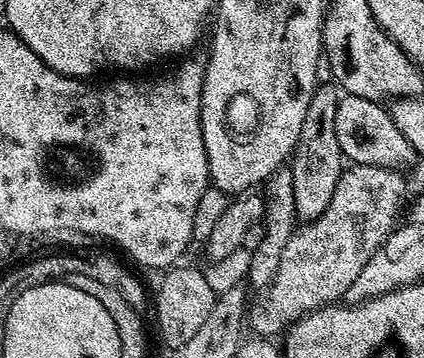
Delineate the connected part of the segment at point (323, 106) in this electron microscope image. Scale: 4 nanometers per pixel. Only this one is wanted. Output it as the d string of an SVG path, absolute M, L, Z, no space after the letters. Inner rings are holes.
M318 85L313 91L297 147L293 149L291 165L288 167L295 188L295 212L302 223L313 222L323 216L323 212L327 212L327 204L331 204L331 196L335 196L335 188L339 188L341 172L347 166L347 159L339 148L339 136L335 136L339 90L336 85L328 85Z

